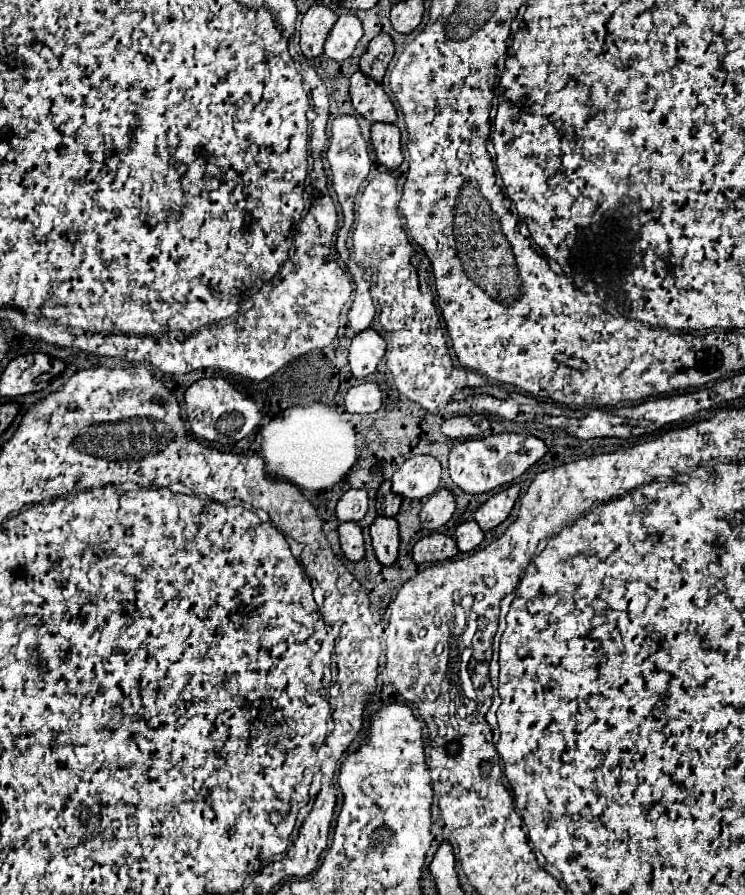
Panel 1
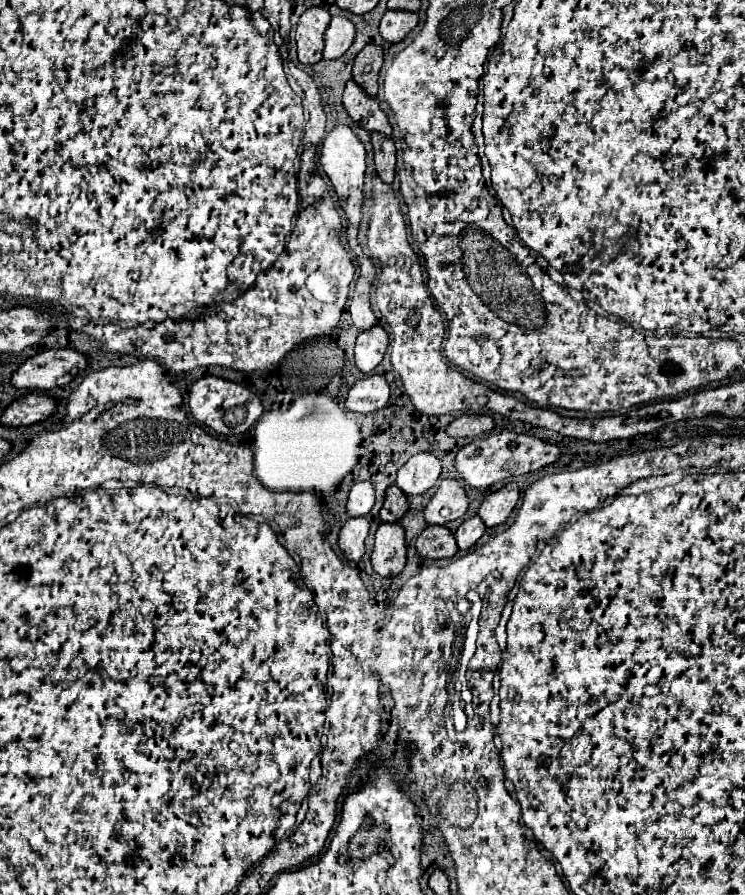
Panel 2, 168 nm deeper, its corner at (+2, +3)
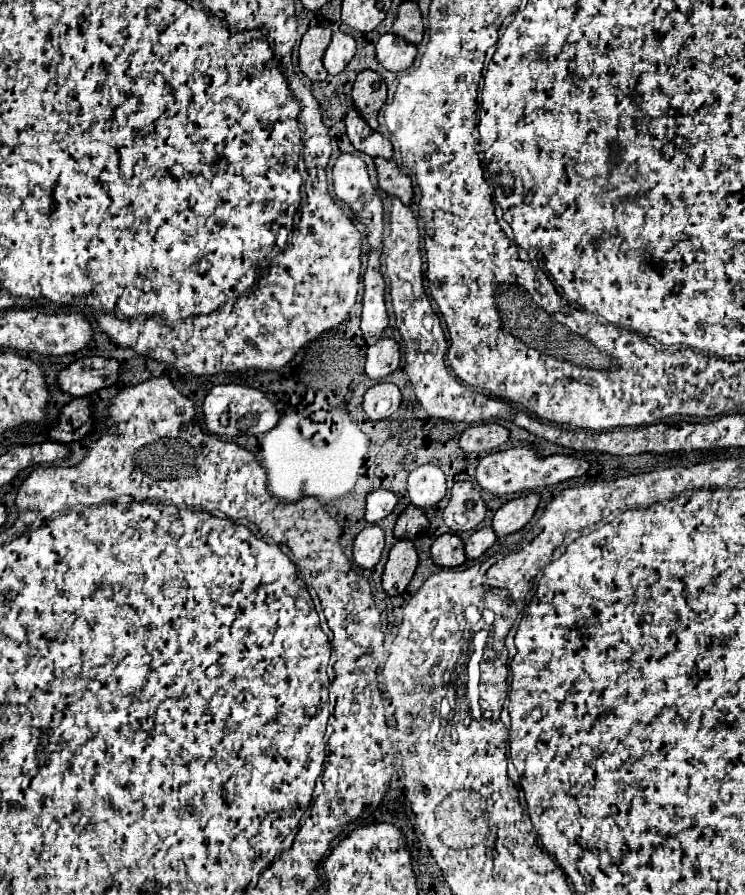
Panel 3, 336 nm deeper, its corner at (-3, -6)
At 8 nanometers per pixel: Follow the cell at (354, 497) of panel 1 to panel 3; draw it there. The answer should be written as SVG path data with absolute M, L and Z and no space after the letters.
M378 489L378 491L368 493L366 513L364 513L366 523L376 523L376 521L384 519L394 509L396 501L398 501L398 497L392 491L386 491L386 489Z

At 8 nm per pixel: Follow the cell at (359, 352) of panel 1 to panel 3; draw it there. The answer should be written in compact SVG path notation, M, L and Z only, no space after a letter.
M380 339L366 351L366 375L370 379L384 379L398 369L398 363L400 351L392 339Z

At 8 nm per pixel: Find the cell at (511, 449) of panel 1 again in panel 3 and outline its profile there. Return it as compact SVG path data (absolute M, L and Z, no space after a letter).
M506 449L506 451L496 451L480 459L476 467L476 483L480 489L494 493L494 495L504 495L504 493L520 493L526 489L536 489L536 487L546 487L554 485L572 477L580 477L588 471L588 463L584 459L568 457L568 455L550 455L550 457L538 457L532 449Z

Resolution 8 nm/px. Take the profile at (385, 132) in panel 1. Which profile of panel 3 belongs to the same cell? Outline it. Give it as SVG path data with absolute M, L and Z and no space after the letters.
M376 157L374 163L376 163L376 169L378 169L380 189L386 191L388 195L396 195L400 201L410 205L410 201L412 201L412 183L410 183L410 179L404 173L400 173L400 169L396 167L396 163L392 159Z

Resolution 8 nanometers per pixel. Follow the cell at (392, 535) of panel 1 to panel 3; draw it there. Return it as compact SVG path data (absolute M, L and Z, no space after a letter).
M400 539L392 545L384 573L382 573L382 587L384 591L394 597L400 595L406 585L410 583L418 565L418 555L414 543L408 539Z

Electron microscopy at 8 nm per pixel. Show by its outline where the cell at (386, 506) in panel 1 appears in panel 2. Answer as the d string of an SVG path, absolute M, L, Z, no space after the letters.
M391 486L387 490L387 496L381 508L381 520L399 522L407 510L409 510L409 496L403 494L403 490L399 490L397 486Z

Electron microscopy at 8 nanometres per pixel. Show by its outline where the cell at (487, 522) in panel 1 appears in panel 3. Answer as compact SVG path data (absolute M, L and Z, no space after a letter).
M530 493L526 497L516 497L516 499L504 503L492 517L494 533L498 537L504 537L504 535L510 535L510 533L522 529L534 515L538 501L540 501L540 497L536 493Z

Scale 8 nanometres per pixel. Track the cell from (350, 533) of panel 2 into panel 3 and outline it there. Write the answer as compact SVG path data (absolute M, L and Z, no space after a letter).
M370 525L362 529L354 539L352 547L354 563L362 569L370 569L380 561L382 549L384 549L384 531L378 525Z

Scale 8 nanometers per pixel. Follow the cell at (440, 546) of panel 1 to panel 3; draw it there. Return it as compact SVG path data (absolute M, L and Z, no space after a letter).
M444 533L434 539L430 547L430 555L440 567L458 567L466 561L464 541L454 533Z

